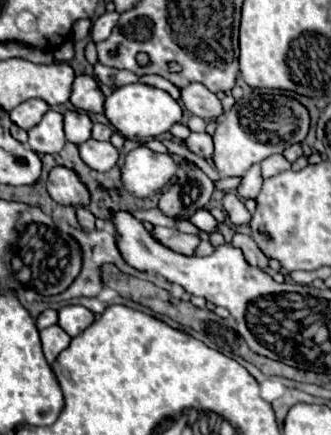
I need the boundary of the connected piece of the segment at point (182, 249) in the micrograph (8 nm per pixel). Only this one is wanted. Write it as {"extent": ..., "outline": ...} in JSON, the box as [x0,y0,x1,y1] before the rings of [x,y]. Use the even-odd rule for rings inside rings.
{"extent":[152,227,200,255],"outline":[[[154,227],[152,237],[156,241],[160,241],[164,247],[168,247],[176,253],[182,253],[182,255],[194,255],[196,245],[200,243],[198,237],[180,233],[178,229],[170,229],[170,227]]]}

